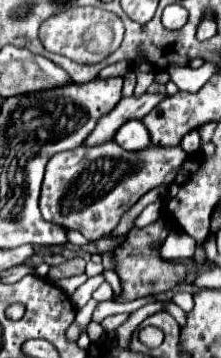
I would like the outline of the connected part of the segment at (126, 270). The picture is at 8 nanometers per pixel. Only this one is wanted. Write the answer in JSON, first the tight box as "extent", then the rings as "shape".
{"extent":[112,219,188,303],"shape":[[[158,219],[142,229],[132,227],[126,237],[122,239],[122,243],[112,251],[112,265],[114,271],[120,277],[120,285],[122,291],[120,295],[114,295],[112,301],[116,303],[128,303],[134,301],[138,297],[146,297],[146,295],[156,295],[156,293],[164,293],[174,289],[176,285],[184,283],[184,279],[188,277],[188,267],[184,261],[168,261],[160,257],[160,249],[154,247],[154,243],[162,243],[168,237],[170,225],[164,219]]]}

